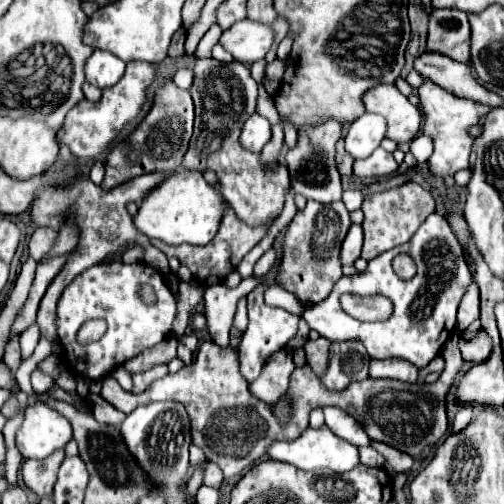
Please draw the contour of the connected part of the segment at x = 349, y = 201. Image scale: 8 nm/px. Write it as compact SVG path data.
M344 191L342 201L344 201L344 205L346 205L348 211L356 211L356 209L360 209L364 197L362 197L360 191Z

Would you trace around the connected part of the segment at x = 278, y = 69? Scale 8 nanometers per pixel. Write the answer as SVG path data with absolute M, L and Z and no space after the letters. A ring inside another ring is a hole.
M274 59L272 63L266 65L266 73L264 73L264 81L281 81L284 75L284 61Z

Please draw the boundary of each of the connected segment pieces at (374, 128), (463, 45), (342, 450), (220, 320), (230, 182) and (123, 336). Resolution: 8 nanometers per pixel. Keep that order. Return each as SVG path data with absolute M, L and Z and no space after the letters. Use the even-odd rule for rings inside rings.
M364 113L350 125L344 137L346 153L350 153L354 159L366 159L380 145L384 133L386 133L386 121L380 115Z
M434 9L428 19L426 49L468 63L470 61L468 15L458 9Z
M326 425L314 429L314 427L308 427L298 439L294 441L282 441L282 443L272 443L270 445L270 451L268 451L268 457L270 459L276 459L276 461L284 461L284 463L290 463L290 465L296 465L298 469L306 469L306 471L312 471L312 469L318 469L318 467L328 467L330 471L334 473L344 473L344 471L350 471L354 469L360 459L358 459L358 449L340 439L338 435L334 435Z
M250 277L250 279L242 279L238 287L228 287L224 283L206 287L204 305L206 305L208 331L212 341L216 341L220 347L228 347L228 331L232 327L232 317L238 299L248 295L258 283L260 279Z
M198 59L194 65L194 83L190 87L194 105L196 105L196 121L194 121L194 135L190 139L190 147L184 155L182 167L190 171L214 171L218 175L218 189L224 195L224 199L232 205L232 209L242 217L248 225L260 225L268 217L278 217L284 207L284 195L290 185L290 173L286 171L286 165L276 165L272 171L268 171L260 163L258 153L244 151L238 143L238 135L242 131L242 125L246 119L256 111L256 99L258 99L258 85L250 75L250 69L238 61L232 63L220 63L216 59Z
M106 261L92 265L84 273L76 275L76 279L72 279L62 291L56 311L58 341L66 349L64 355L68 363L72 363L72 355L74 355L76 363L72 373L80 377L86 375L88 379L96 381L100 377L106 377L106 373L120 367L128 359L140 355L146 347L154 347L156 343L166 339L170 335L174 317L176 317L176 299L172 297L168 285L154 267L140 261L130 265ZM140 283L148 283L154 289L158 289L158 303L146 305L138 297L136 291ZM90 319L104 319L108 323L108 331L100 341L82 347L76 343L76 331L80 329L82 323Z

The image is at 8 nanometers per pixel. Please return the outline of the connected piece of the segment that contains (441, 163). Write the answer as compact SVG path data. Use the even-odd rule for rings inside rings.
M424 81L424 85L418 89L418 95L424 109L424 133L428 133L434 143L434 153L428 161L430 171L436 177L446 177L446 175L454 175L460 169L468 169L468 155L474 141L468 135L468 127L476 125L490 111L490 107L482 103L474 103L472 99L450 95L450 91L442 91L436 83L430 81Z

